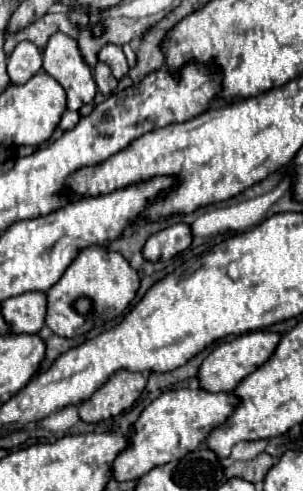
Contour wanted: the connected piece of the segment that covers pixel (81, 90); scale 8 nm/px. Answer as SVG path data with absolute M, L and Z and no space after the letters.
M57 32L49 38L43 50L43 68L63 86L69 110L79 110L83 104L93 102L97 86L71 36Z

